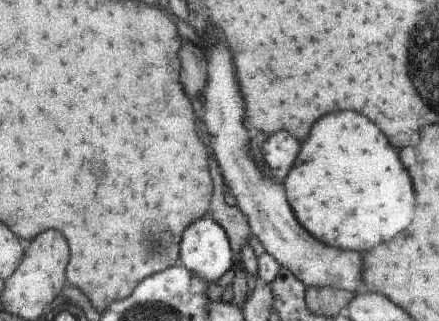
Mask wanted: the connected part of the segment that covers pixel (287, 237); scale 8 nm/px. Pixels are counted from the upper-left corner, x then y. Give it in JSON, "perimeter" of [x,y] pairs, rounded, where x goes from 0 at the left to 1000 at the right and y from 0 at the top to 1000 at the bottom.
{"perimeter":[[[494,125],[485,143],[472,143],[472,150],[472,268],[467,268],[465,299],[458,305],[462,343],[467,343],[462,349],[462,386],[467,386],[467,399],[481,424],[478,452],[490,474],[490,498],[499,508],[515,583],[522,586],[526,611],[535,611],[544,654],[558,667],[572,735],[581,735],[601,763],[608,788],[620,791],[649,841],[658,841],[699,894],[763,894],[804,913],[825,903],[827,791],[736,760],[706,723],[699,723],[686,688],[672,673],[661,626],[654,623],[651,598],[645,592],[645,573],[629,564],[610,533],[595,536],[595,523],[576,502],[572,474],[567,474],[569,433],[563,421],[567,402],[554,386],[560,361],[558,318],[549,305],[549,280],[544,280],[544,255],[540,255],[540,231],[535,231],[535,206],[531,206],[522,143],[517,143],[513,125],[508,131]]]}

